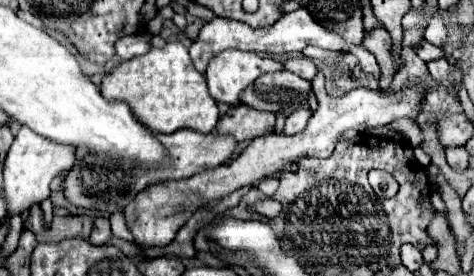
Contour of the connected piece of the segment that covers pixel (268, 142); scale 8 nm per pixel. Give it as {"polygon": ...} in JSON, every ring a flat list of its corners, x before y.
{"polygon":[[322,71,312,81,314,93,318,97,318,109,314,111,308,127,302,133,294,137,276,135,276,133,254,137,252,143,232,163,220,165,216,169,206,169,202,173,196,173,190,179,156,183,156,185,150,185,150,189,138,193,138,197,134,197,134,201,124,211,128,229,134,235,134,243,142,247,166,247,176,237,178,229,190,219,196,207,206,205,206,203,208,205,216,203,244,185,254,185,254,181,260,183,262,179,270,175,278,175,286,163,298,163,298,159,302,157,328,159,334,151,334,145,340,139,354,139,358,133,366,129,382,127,396,119,414,121,416,115,422,111,422,103,424,103,426,89,428,89,424,81,414,79,412,83,406,83,396,93,384,93,380,89,372,91,366,87,358,87,344,97,328,97,324,91,324,81,326,79]]}

